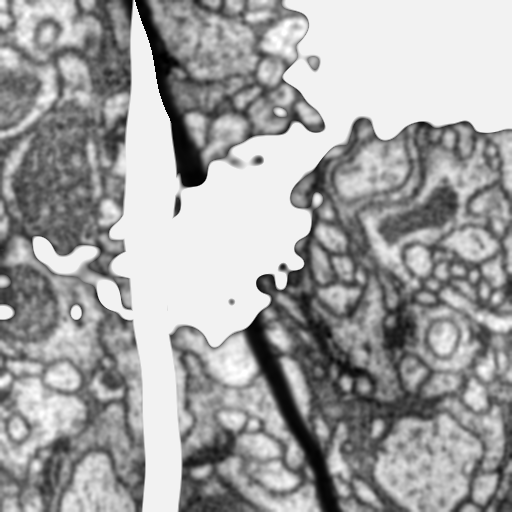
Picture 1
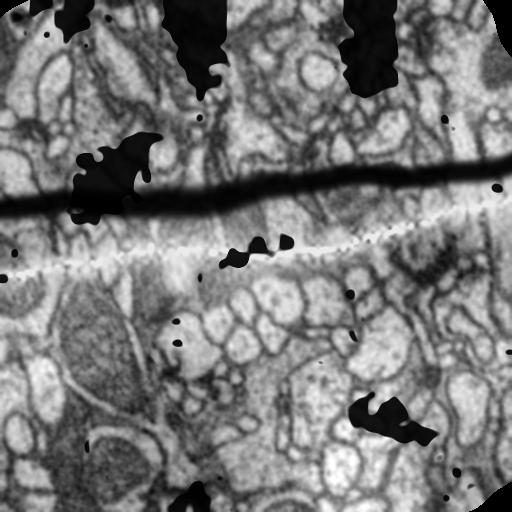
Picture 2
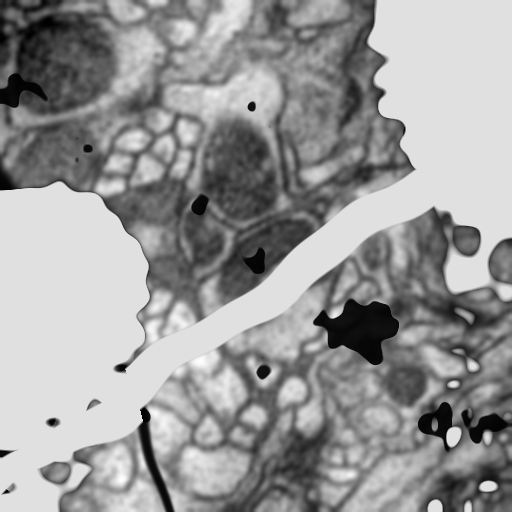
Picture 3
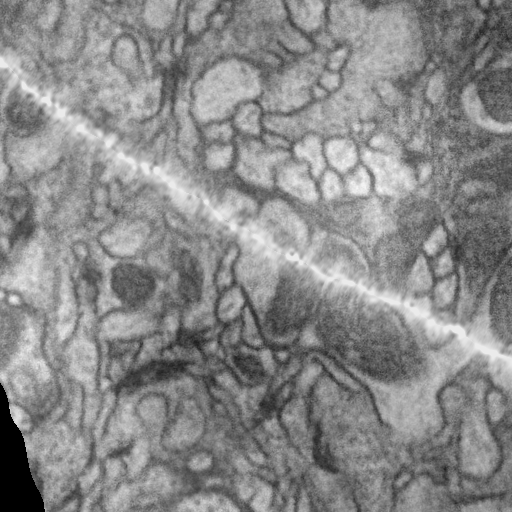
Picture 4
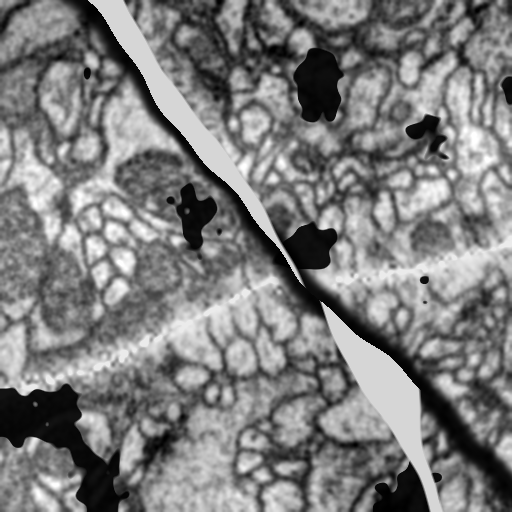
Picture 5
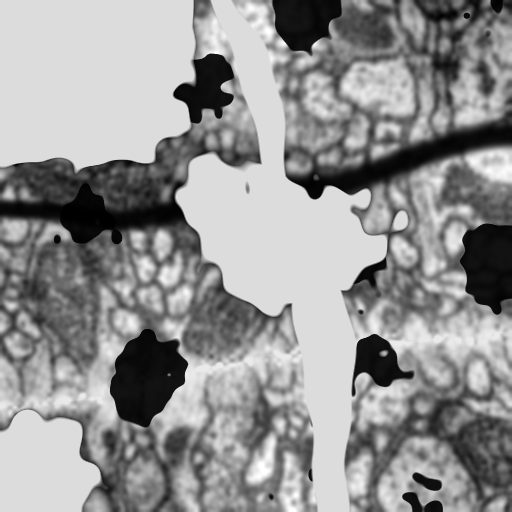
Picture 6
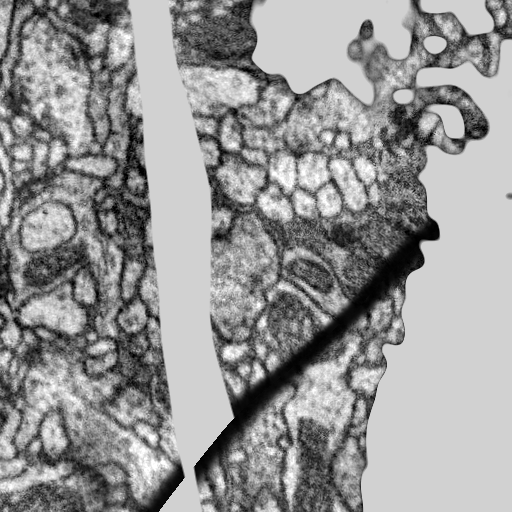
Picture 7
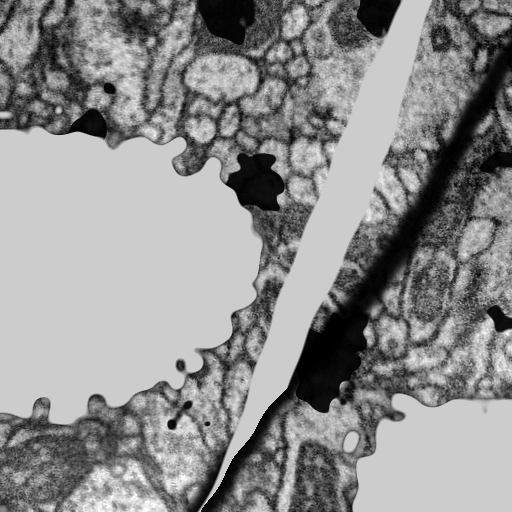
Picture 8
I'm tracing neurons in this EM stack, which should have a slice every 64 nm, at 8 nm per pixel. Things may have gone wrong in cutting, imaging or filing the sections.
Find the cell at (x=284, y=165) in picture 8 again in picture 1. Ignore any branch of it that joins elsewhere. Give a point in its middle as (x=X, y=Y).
(x=195, y=126)

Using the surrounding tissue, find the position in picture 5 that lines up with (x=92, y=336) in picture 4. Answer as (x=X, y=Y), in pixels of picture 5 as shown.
(x=461, y=178)

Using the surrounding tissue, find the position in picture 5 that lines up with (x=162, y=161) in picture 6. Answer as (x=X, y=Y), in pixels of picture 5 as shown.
(x=160, y=390)

